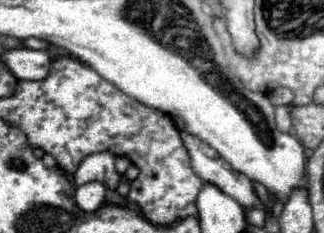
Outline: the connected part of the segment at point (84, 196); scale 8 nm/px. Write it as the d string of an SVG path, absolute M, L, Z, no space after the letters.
M92 181L92 183L80 185L80 187L76 189L76 193L74 193L74 199L76 199L76 203L78 203L78 207L80 207L82 211L92 213L92 211L96 211L96 209L102 205L106 191L108 191L108 189L106 189L102 183Z

